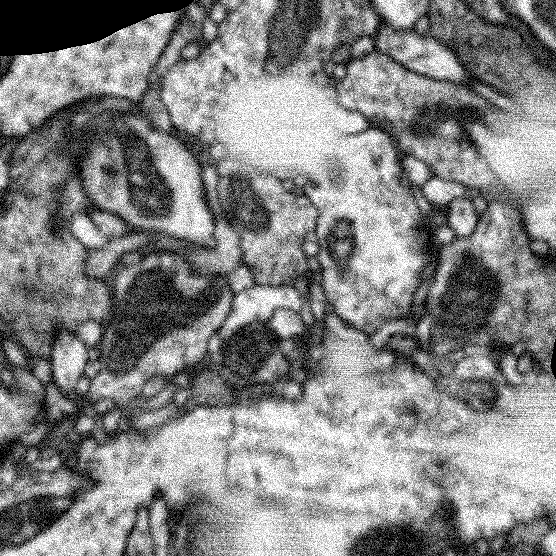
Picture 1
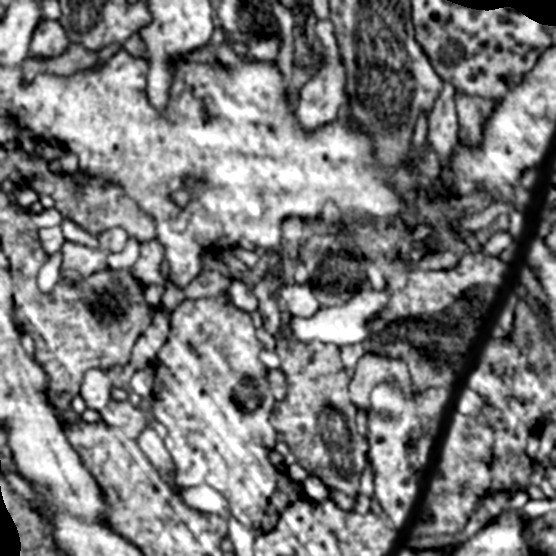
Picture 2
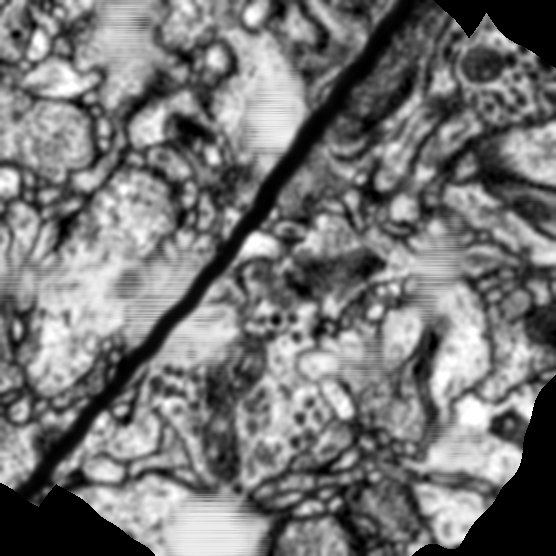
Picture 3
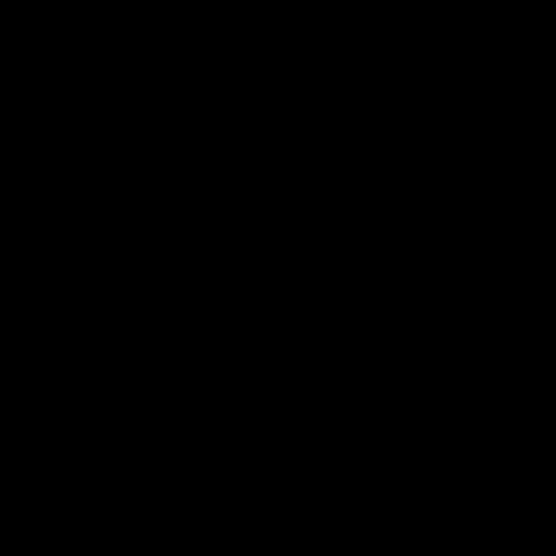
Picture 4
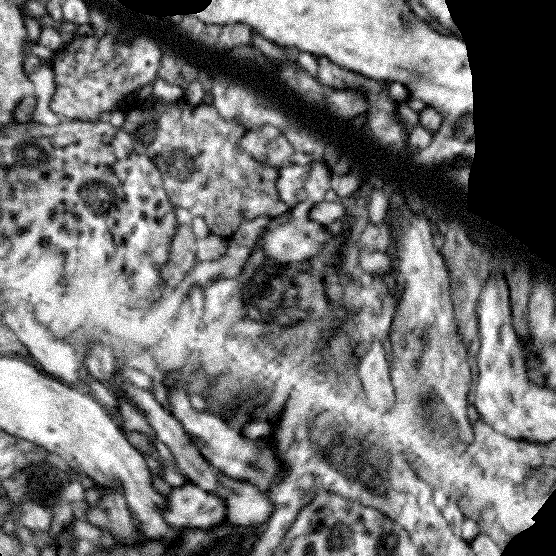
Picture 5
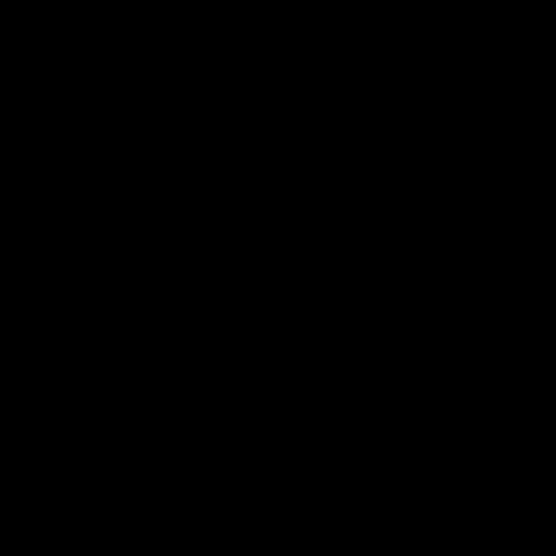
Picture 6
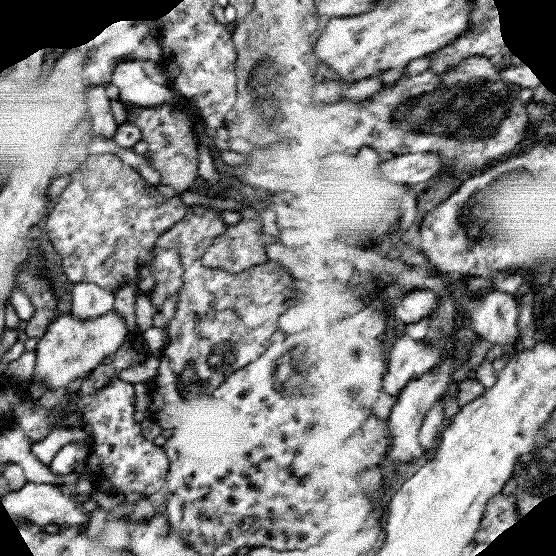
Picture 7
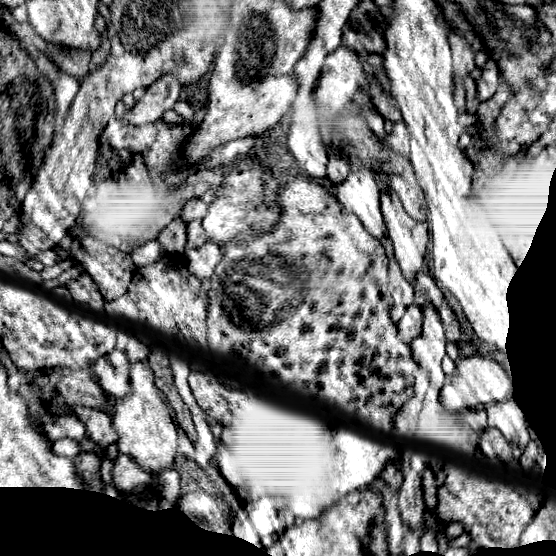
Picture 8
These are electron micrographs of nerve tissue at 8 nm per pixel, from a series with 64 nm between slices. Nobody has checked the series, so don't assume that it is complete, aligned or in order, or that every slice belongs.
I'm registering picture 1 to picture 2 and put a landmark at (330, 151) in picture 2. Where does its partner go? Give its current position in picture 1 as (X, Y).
(254, 469)

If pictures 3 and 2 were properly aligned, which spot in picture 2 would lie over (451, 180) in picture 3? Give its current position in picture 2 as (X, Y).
(505, 178)

